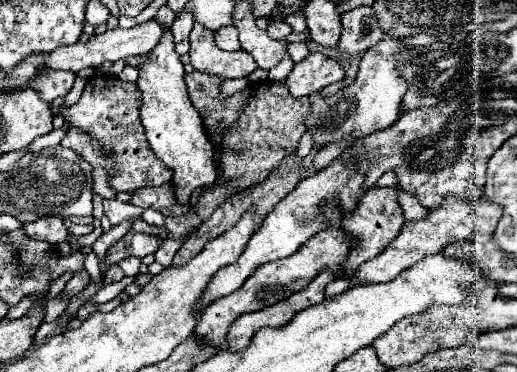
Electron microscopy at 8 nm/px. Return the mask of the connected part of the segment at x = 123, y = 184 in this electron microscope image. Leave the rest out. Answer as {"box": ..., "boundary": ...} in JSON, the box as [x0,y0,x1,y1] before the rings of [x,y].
{"box":[54,74,172,192],"boundary":[[[96,74],[86,82],[78,104],[70,108],[56,108],[54,114],[62,114],[64,120],[72,122],[72,126],[88,132],[108,150],[112,160],[116,160],[116,174],[110,178],[114,190],[132,192],[142,186],[160,186],[172,180],[172,170],[158,160],[146,140],[146,132],[140,122],[140,90],[136,84],[122,82],[116,76]]]}

